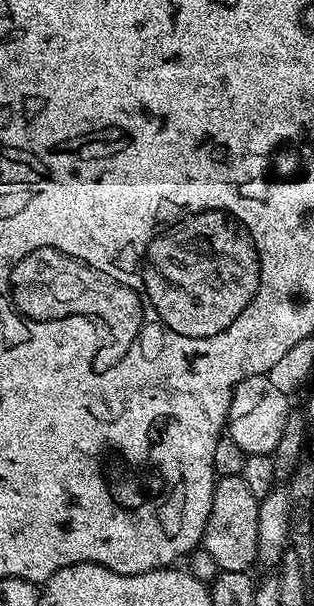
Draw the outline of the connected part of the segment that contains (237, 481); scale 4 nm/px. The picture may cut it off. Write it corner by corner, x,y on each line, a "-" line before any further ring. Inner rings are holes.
240,474
217,478
213,487
211,516
207,520
205,535
201,537
201,546
211,552
218,571
249,572
254,569
259,544
259,508
258,499
251,496
247,484
243,484

